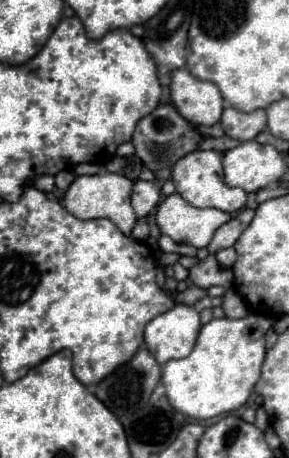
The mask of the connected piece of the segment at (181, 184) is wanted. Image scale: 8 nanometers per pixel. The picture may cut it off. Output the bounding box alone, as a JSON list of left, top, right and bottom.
[172,151,246,213]

